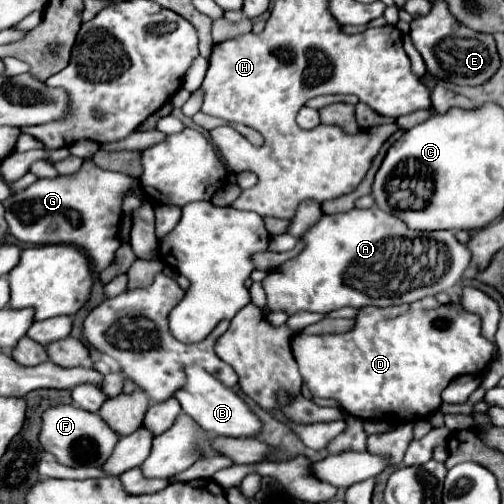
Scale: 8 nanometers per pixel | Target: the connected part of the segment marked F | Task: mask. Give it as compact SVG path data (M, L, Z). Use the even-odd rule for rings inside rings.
M59 404L41 414L39 444L63 466L101 466L111 454L115 440L119 440L119 436L97 414L79 410L77 406Z

